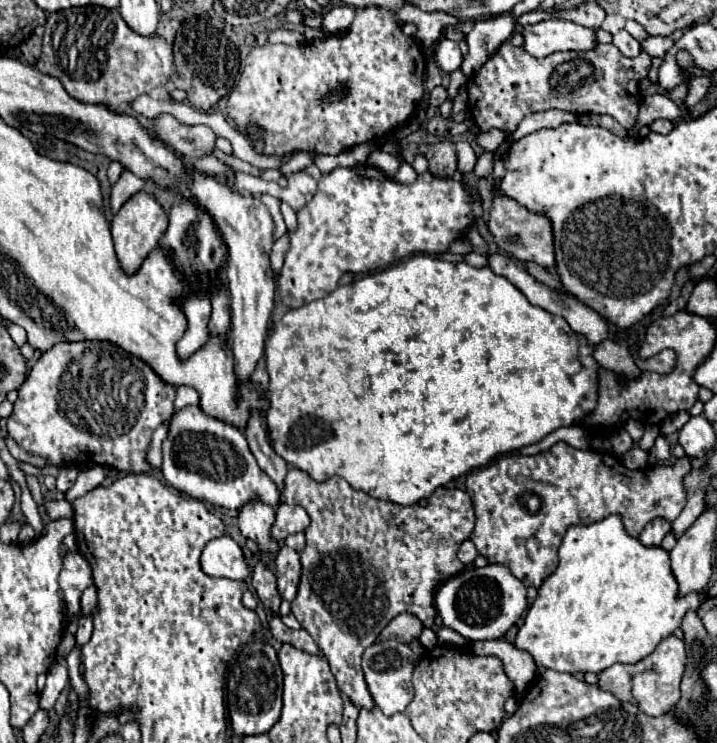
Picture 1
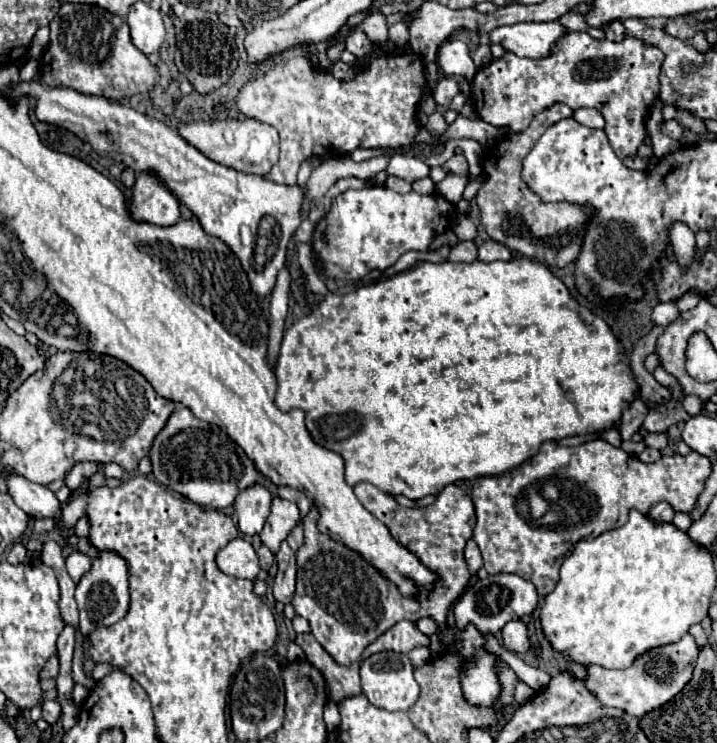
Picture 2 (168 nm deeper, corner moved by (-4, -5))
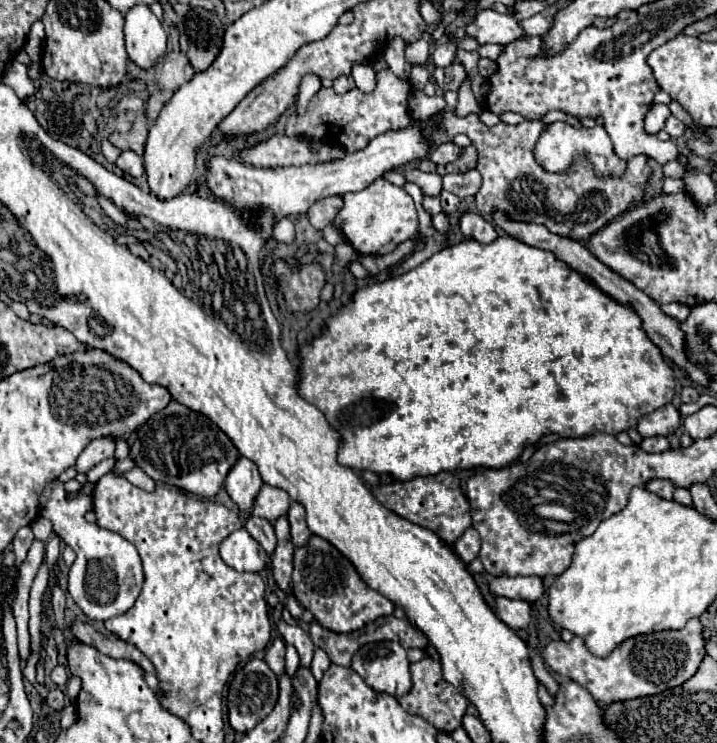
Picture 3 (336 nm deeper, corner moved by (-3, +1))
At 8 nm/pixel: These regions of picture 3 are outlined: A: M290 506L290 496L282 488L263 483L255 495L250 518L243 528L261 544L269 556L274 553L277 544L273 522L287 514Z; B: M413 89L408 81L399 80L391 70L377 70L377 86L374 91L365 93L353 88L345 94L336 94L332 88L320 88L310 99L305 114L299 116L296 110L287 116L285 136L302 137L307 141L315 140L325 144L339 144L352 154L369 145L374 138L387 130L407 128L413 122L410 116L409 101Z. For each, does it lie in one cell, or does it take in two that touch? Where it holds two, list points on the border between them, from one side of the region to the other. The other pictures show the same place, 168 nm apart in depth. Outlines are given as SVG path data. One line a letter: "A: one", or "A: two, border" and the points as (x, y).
A: two, border (250, 513), (265, 517), (272, 523)
B: one

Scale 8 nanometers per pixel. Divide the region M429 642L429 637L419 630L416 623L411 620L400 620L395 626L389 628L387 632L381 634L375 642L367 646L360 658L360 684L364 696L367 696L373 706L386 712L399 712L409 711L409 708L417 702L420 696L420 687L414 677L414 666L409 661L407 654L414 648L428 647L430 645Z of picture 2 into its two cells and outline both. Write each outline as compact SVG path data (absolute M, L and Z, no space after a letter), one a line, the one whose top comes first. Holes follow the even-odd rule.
M400 620L363 651L360 661L378 652L392 651L408 654L418 647L428 647L430 639L423 634L416 623L411 620Z
M384 651L360 661L360 684L369 702L386 712L409 711L420 696L420 687L414 677L414 666L407 655Z

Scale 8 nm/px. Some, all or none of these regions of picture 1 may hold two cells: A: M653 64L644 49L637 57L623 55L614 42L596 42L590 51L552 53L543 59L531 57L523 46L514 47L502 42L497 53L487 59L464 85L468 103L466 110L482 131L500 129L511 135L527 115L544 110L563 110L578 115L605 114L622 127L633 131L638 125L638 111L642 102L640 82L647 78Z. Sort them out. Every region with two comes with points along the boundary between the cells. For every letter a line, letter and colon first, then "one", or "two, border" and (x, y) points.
A: one

